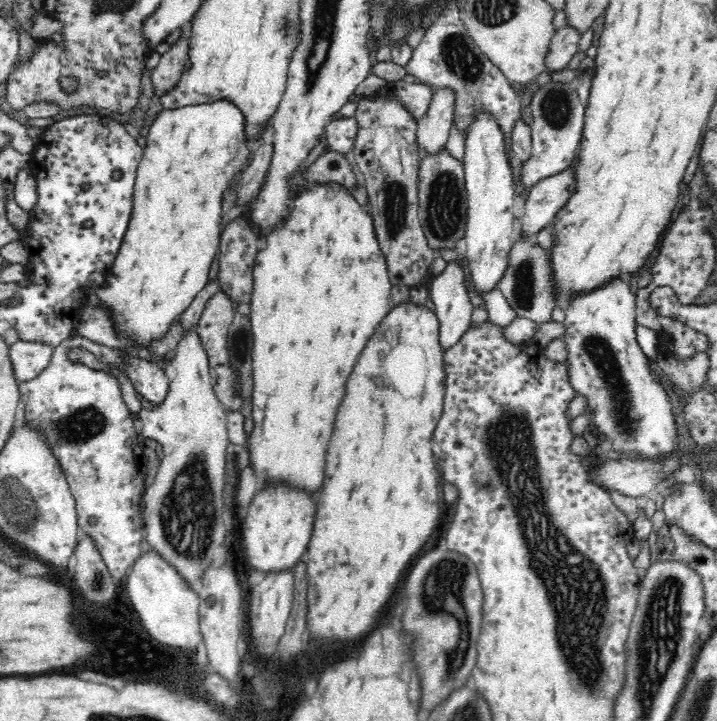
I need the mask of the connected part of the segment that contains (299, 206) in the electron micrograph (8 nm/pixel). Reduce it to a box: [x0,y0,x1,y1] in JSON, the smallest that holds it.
[250,182,392,493]

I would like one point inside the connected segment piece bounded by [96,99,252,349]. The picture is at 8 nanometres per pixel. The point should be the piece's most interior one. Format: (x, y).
(192, 153)

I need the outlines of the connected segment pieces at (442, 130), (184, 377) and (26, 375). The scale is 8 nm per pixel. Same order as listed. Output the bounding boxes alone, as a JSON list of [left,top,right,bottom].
[[416,87,456,153],[138,325,230,587],[10,339,55,381]]

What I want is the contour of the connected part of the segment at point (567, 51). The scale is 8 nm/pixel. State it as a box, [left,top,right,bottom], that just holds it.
[548,24,582,71]

